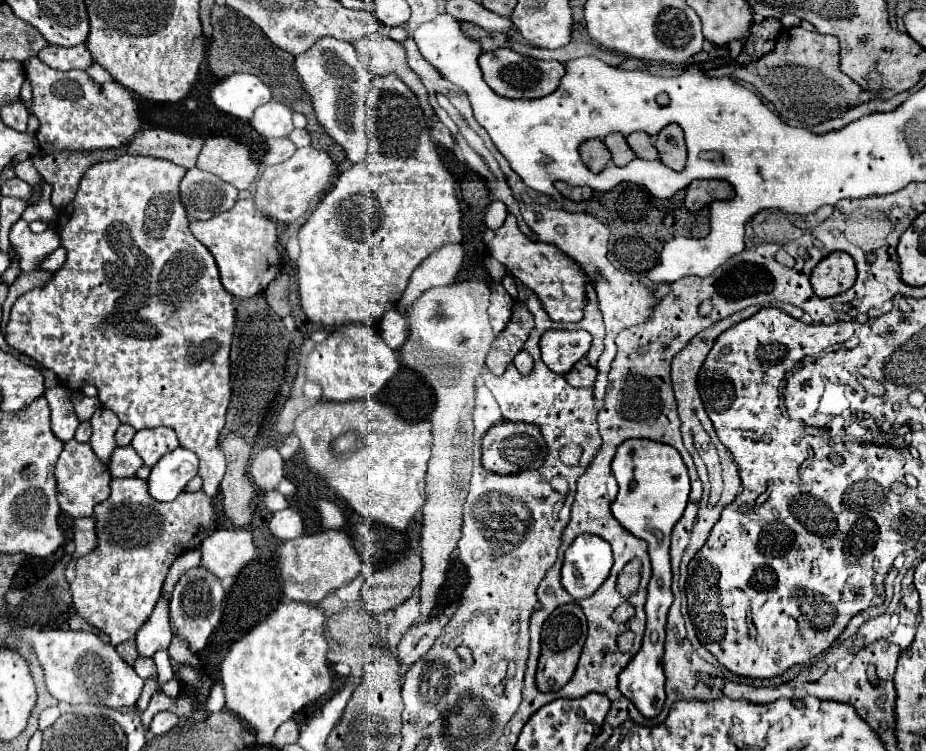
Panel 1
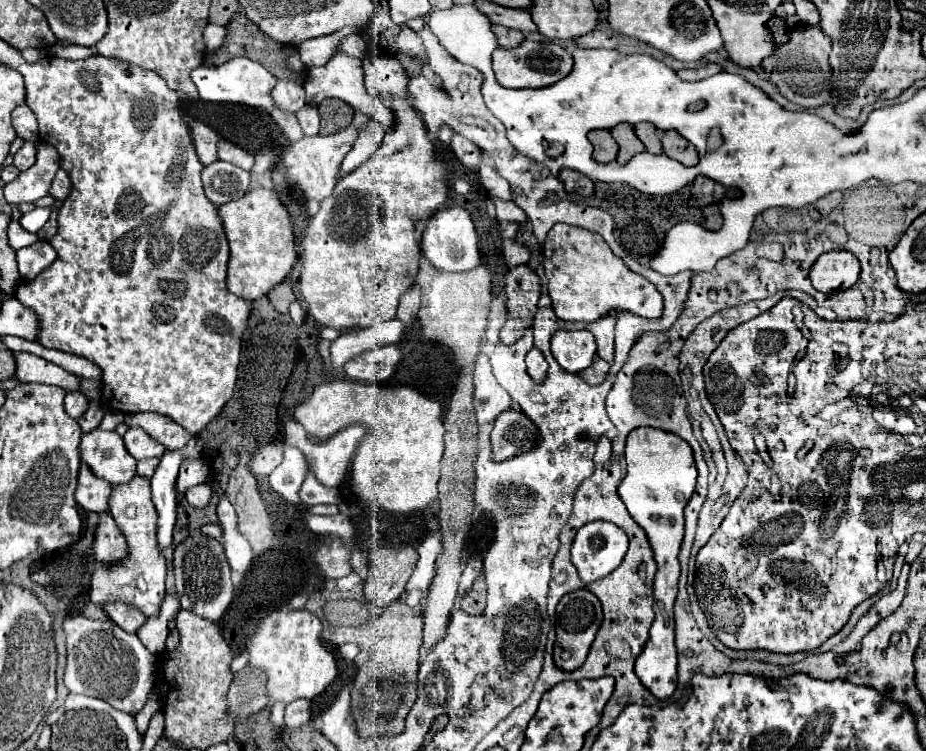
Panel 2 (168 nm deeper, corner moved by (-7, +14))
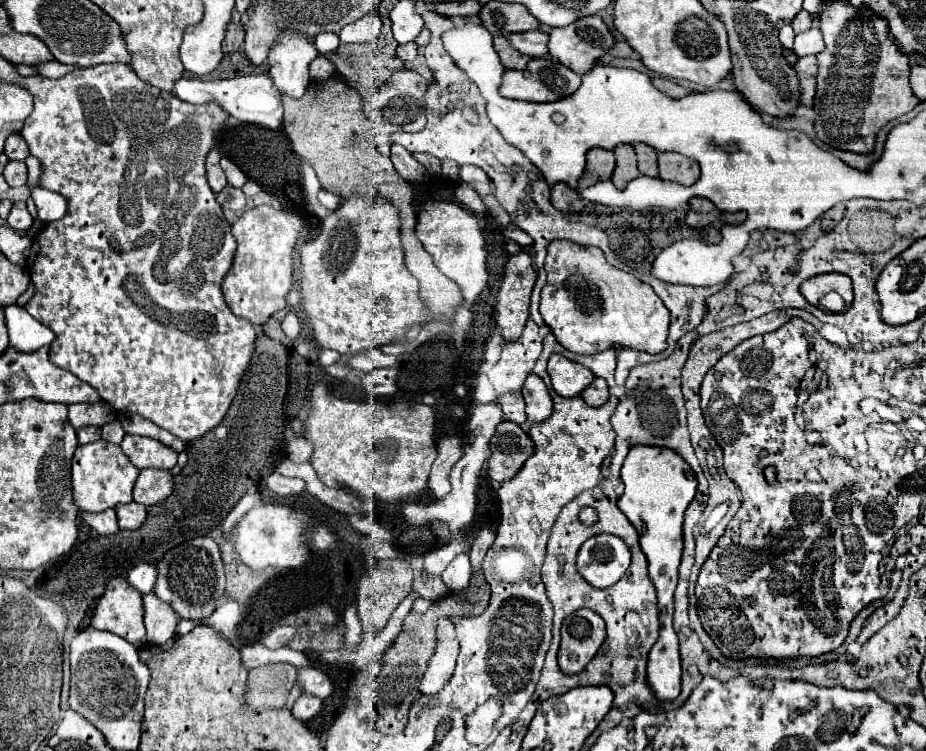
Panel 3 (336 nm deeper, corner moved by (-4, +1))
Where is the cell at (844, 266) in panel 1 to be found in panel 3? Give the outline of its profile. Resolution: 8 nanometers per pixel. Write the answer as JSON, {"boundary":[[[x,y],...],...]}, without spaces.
{"boundary":[[[831,272],[831,274],[819,274],[819,276],[813,276],[811,280],[805,280],[799,288],[799,292],[805,296],[805,300],[811,304],[811,306],[819,306],[819,300],[829,294],[829,292],[837,292],[843,296],[845,300],[845,308],[851,306],[853,302],[853,286],[851,286],[851,278],[845,276],[845,274],[837,274],[837,272]]]}

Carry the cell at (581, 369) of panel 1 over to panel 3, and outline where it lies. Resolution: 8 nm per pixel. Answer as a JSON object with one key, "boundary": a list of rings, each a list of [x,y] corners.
{"boundary":[[[595,378],[593,384],[581,396],[589,406],[599,408],[609,400],[609,386],[607,386],[607,382],[603,378]]]}

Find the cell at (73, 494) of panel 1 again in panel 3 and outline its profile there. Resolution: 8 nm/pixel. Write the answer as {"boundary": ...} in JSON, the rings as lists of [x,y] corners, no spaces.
{"boundary":[[[105,510],[105,512],[99,512],[99,514],[83,514],[81,518],[91,528],[95,528],[101,536],[111,536],[111,534],[115,534],[119,530],[115,510]]]}

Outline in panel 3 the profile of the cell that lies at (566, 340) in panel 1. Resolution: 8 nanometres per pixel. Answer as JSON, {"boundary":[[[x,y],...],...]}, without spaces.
{"boundary":[[[553,354],[549,358],[547,370],[551,376],[553,390],[563,398],[579,396],[595,380],[595,374],[591,370],[587,370],[585,366],[575,364],[559,354]]]}

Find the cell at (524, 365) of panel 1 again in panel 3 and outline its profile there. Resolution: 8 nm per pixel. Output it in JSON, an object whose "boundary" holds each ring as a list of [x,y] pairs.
{"boundary":[[[529,374],[523,384],[523,398],[527,404],[527,420],[537,424],[545,422],[553,414],[553,400],[549,396],[547,386],[537,374]]]}

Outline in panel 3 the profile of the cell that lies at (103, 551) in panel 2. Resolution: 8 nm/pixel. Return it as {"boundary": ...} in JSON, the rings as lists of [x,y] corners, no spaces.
{"boundary":[[[111,578],[107,582],[105,594],[93,612],[91,624],[97,630],[107,630],[125,638],[135,648],[141,648],[147,642],[143,598],[123,578]]]}

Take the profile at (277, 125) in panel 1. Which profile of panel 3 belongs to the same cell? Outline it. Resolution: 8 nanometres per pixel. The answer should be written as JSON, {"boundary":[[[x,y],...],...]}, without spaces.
{"boundary":[[[281,30],[267,58],[275,88],[293,98],[301,98],[311,84],[309,64],[317,56],[319,52],[311,38],[295,30]]]}

